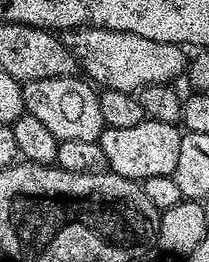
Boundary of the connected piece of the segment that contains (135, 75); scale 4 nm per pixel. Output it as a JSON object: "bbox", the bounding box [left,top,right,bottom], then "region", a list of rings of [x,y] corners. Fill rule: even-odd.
{"bbox":[61,25,189,93],"region":[[[92,25],[68,29],[62,34],[61,40],[65,47],[69,47],[82,76],[100,90],[135,93],[151,84],[165,85],[174,82],[174,77],[184,76],[189,60],[188,54],[183,54],[186,53],[184,46],[161,43],[157,39],[145,39],[145,35],[133,35]]]}

